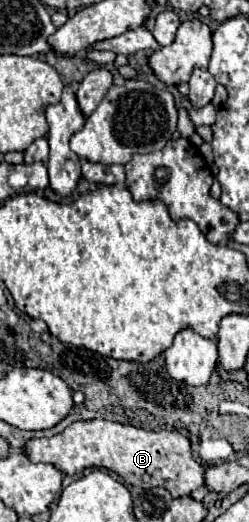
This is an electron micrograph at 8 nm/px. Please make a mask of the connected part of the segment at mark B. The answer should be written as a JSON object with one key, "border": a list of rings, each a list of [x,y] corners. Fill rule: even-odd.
{"border":[[[102,418],[80,420],[80,422],[70,424],[62,434],[56,434],[52,438],[30,440],[24,450],[30,456],[30,460],[54,464],[58,470],[70,476],[92,466],[108,468],[116,472],[120,478],[124,478],[124,482],[144,486],[144,488],[162,486],[174,498],[190,496],[194,490],[204,486],[206,468],[198,460],[194,460],[190,440],[176,430],[150,432],[150,430],[130,426],[130,424],[108,422]]]}

